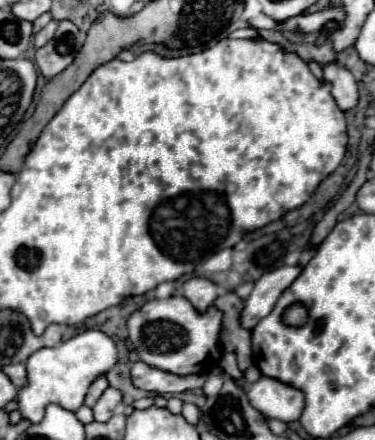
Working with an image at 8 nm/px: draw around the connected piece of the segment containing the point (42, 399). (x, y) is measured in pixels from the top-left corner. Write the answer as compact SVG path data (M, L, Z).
M84 330L72 336L66 342L60 342L52 348L40 348L26 360L28 370L28 384L20 388L16 402L22 418L28 418L32 424L44 418L44 410L50 402L64 406L66 410L76 412L84 404L84 396L90 384L112 370L116 364L116 344L112 338L100 330Z

